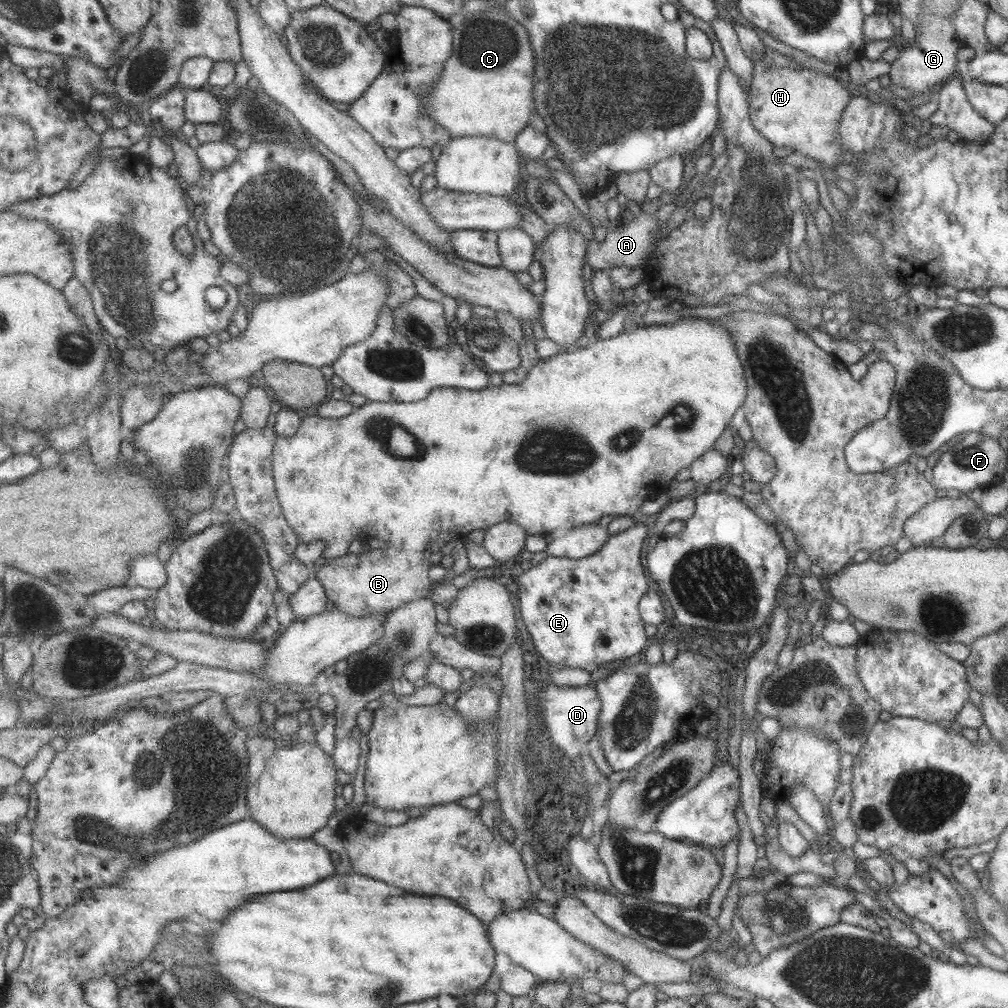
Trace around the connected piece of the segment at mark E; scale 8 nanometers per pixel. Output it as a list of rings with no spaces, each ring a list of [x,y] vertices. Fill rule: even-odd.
[[[639,517],[633,525],[619,535],[609,535],[607,542],[596,554],[579,560],[548,555],[544,561],[534,565],[527,572],[519,573],[523,621],[538,653],[549,665],[590,670],[636,659],[647,642],[638,603],[647,593],[646,570],[641,566],[643,562],[641,544],[647,538],[645,522],[650,520],[650,517]]]

